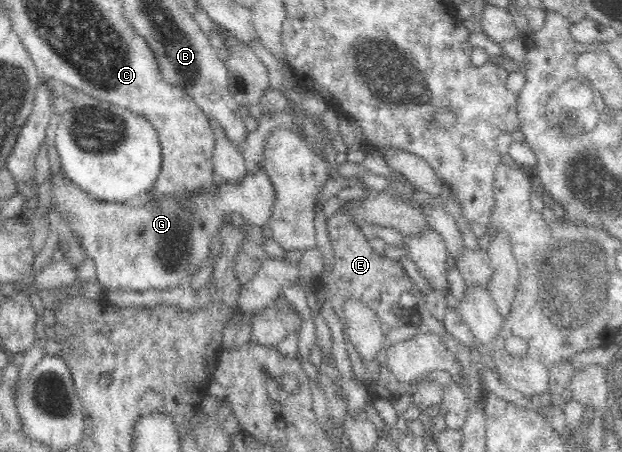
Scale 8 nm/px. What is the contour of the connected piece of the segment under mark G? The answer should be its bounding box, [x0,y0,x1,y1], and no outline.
[50,167,274,293]

